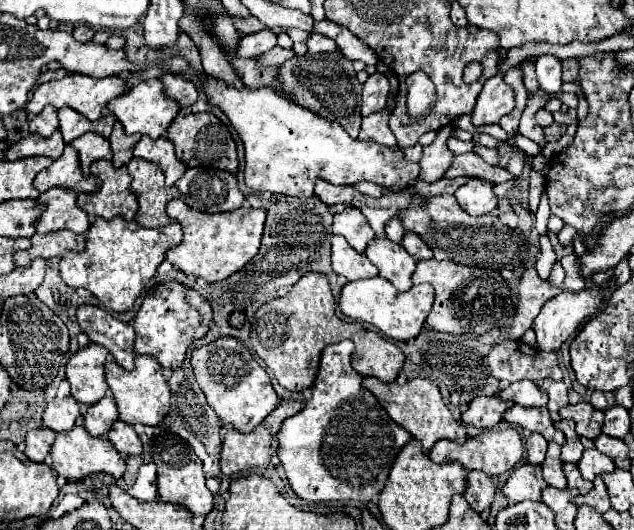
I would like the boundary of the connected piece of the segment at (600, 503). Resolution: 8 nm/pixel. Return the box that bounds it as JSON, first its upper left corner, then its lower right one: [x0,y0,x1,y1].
[574,477,610,513]

